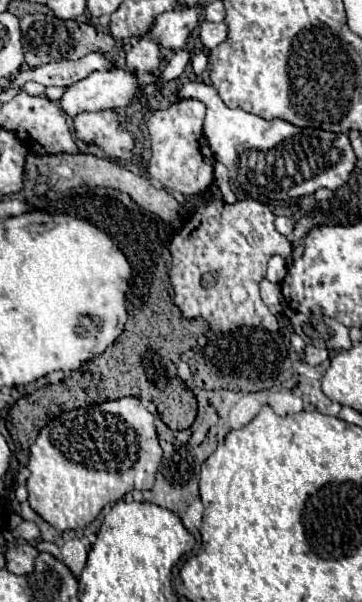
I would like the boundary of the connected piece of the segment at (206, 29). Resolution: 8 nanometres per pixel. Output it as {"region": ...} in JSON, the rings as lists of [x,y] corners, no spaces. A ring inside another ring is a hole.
{"region":[[[202,20],[200,24],[200,40],[202,44],[212,50],[214,46],[222,44],[226,40],[226,34],[228,34],[228,26],[226,22],[220,22],[220,24],[212,24],[208,20]]]}

